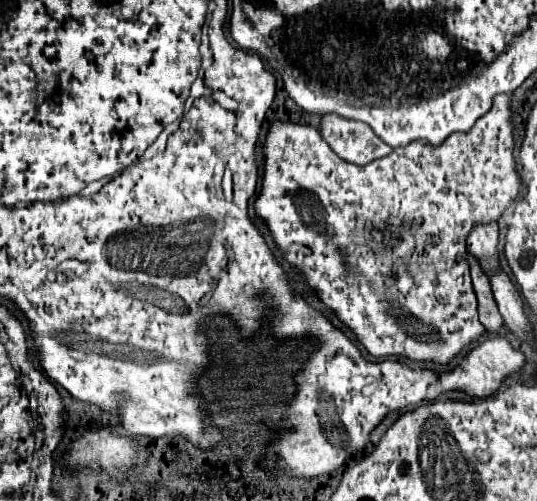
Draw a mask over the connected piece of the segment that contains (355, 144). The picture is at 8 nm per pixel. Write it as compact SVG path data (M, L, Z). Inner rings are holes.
M327 114L321 120L321 136L333 148L339 158L365 166L377 158L393 152L365 122L353 122L335 114Z

